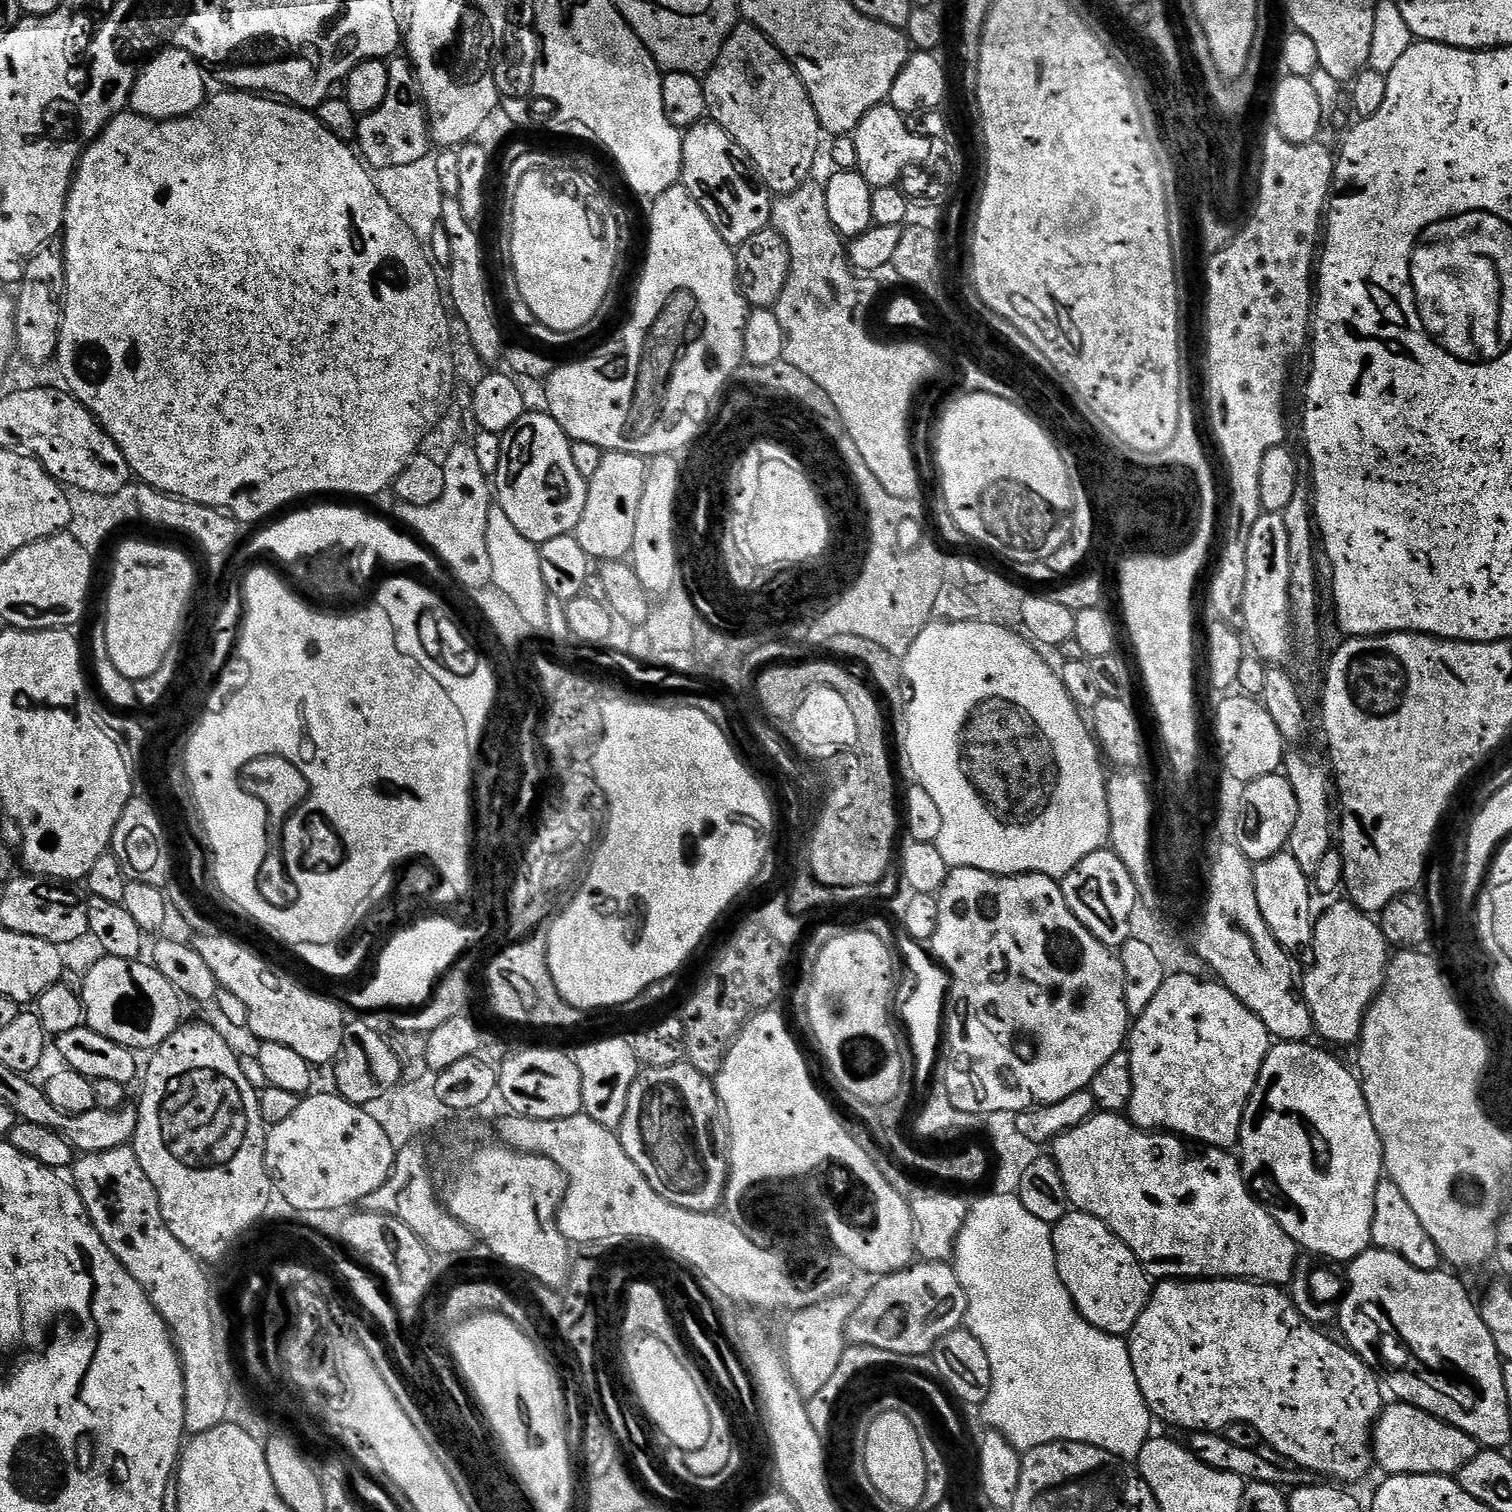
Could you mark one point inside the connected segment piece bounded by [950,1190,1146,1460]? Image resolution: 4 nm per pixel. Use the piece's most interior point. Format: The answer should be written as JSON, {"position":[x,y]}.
{"position":[1045,1375]}

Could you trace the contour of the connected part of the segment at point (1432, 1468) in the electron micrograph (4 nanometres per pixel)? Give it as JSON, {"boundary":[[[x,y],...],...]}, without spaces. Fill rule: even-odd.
{"boundary":[[[1411,1402],[1389,1403],[1376,1431],[1378,1460],[1385,1469],[1426,1470],[1427,1472],[1452,1473],[1466,1458],[1474,1458],[1482,1451],[1480,1437],[1454,1426]]]}

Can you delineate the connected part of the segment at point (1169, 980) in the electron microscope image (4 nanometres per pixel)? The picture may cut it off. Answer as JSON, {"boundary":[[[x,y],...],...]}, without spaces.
{"boundary":[[[1192,970],[1191,972],[1161,971],[1156,977],[1154,990],[1150,990],[1150,998],[1146,1002],[1142,1014],[1131,1025],[1131,1028],[1132,1033],[1129,1034],[1128,1044],[1126,1043],[1124,1048],[1126,1062],[1130,1066],[1130,1094],[1128,1095],[1128,1103],[1126,1105],[1128,1117],[1138,1124],[1163,1126],[1165,1129],[1175,1130],[1180,1134],[1189,1132],[1192,1135],[1189,1137],[1213,1146],[1235,1145],[1236,1127],[1240,1117],[1240,1103],[1244,1097],[1244,1092],[1248,1089],[1249,1082],[1252,1080],[1254,1070],[1258,1066],[1260,1055],[1263,1054],[1270,1040],[1270,1032],[1264,1021],[1251,1008],[1247,1008],[1237,996],[1230,994],[1230,990],[1226,990],[1218,982],[1214,982],[1210,978],[1199,975]]]}

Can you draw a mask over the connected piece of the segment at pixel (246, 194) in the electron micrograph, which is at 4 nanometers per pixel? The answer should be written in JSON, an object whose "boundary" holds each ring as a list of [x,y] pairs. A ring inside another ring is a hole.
{"boundary":[[[220,90],[220,91],[224,91],[224,92],[220,92],[220,93],[218,93],[218,94],[217,94],[217,96],[214,96],[214,94],[212,94],[212,95],[209,95],[209,96],[208,96],[208,97],[207,97],[207,99],[206,99],[206,101],[204,101],[204,104],[203,104],[203,105],[201,105],[201,107],[200,107],[200,108],[199,108],[199,109],[197,109],[197,111],[196,111],[196,112],[193,112],[193,114],[191,114],[191,115],[188,115],[188,116],[181,116],[181,117],[179,117],[179,118],[177,118],[177,119],[171,119],[171,120],[152,120],[152,119],[151,119],[151,118],[150,118],[150,117],[144,117],[144,116],[140,116],[140,115],[139,115],[139,114],[138,114],[138,113],[136,113],[136,112],[133,112],[133,111],[131,111],[131,110],[125,110],[125,111],[123,111],[123,112],[121,112],[121,113],[120,113],[120,115],[118,115],[118,116],[116,116],[116,117],[115,117],[115,118],[113,118],[113,119],[112,119],[112,120],[111,120],[111,122],[110,122],[110,123],[109,123],[109,124],[107,124],[107,125],[106,125],[106,126],[105,126],[105,127],[104,127],[104,130],[103,130],[103,132],[101,132],[101,133],[100,133],[100,135],[99,135],[99,136],[97,136],[97,137],[96,137],[96,139],[95,139],[95,140],[93,140],[93,141],[92,141],[92,143],[91,143],[91,144],[89,144],[89,145],[88,145],[88,147],[87,147],[87,148],[85,148],[85,150],[84,150],[84,154],[83,154],[83,156],[81,156],[81,157],[80,157],[80,163],[79,163],[79,164],[77,164],[77,165],[76,165],[76,171],[75,171],[75,173],[74,173],[74,175],[73,175],[73,178],[72,178],[72,186],[71,186],[71,188],[69,188],[69,190],[68,190],[68,202],[67,202],[67,204],[65,204],[65,206],[64,206],[64,218],[63,218],[63,221],[62,221],[62,236],[63,236],[63,232],[64,232],[64,240],[63,240],[63,239],[62,239],[62,251],[63,251],[63,253],[64,253],[64,282],[63,282],[63,285],[62,285],[62,319],[61,319],[61,321],[60,321],[60,341],[59,341],[59,342],[58,342],[58,346],[57,346],[57,347],[56,347],[56,355],[55,355],[55,357],[54,357],[54,360],[55,360],[55,363],[56,363],[56,364],[57,364],[57,365],[58,365],[58,367],[59,367],[59,370],[60,370],[60,373],[61,373],[61,374],[62,374],[62,378],[63,378],[63,379],[64,379],[64,382],[65,382],[65,385],[66,385],[66,388],[67,388],[67,391],[68,391],[68,392],[69,392],[69,393],[71,393],[71,395],[73,395],[73,396],[75,396],[75,397],[76,397],[76,399],[77,399],[77,400],[79,400],[79,401],[80,401],[80,403],[81,403],[81,404],[83,404],[83,405],[84,405],[84,406],[85,406],[85,407],[86,407],[86,408],[87,408],[87,409],[88,409],[88,411],[89,411],[89,412],[91,412],[91,413],[92,413],[92,414],[93,414],[93,416],[94,416],[94,417],[95,417],[95,420],[96,420],[96,421],[97,421],[97,423],[98,423],[98,424],[99,424],[99,425],[100,425],[100,427],[102,427],[102,428],[103,428],[103,429],[104,429],[104,430],[105,430],[105,431],[106,431],[106,432],[107,432],[107,433],[108,433],[108,436],[109,436],[109,437],[110,437],[110,438],[112,438],[112,439],[113,439],[113,441],[114,441],[114,443],[116,443],[116,444],[117,444],[117,446],[118,446],[118,447],[119,447],[119,448],[120,448],[120,449],[121,449],[121,450],[122,450],[122,454],[123,454],[123,455],[124,455],[124,457],[125,457],[125,458],[126,458],[126,462],[127,462],[127,463],[128,463],[128,467],[129,467],[129,469],[131,469],[131,471],[132,471],[132,472],[133,472],[133,473],[135,473],[135,475],[136,475],[136,472],[137,472],[137,474],[138,474],[138,475],[140,475],[140,476],[137,476],[137,477],[139,477],[139,479],[140,479],[140,480],[141,480],[141,481],[143,481],[143,483],[145,483],[145,484],[148,484],[148,485],[149,485],[149,486],[150,486],[150,487],[152,487],[152,488],[154,488],[154,489],[156,489],[156,490],[157,490],[157,491],[159,491],[159,492],[164,492],[164,493],[168,493],[168,495],[169,495],[169,496],[171,496],[171,497],[180,497],[180,499],[182,499],[182,500],[189,500],[189,501],[190,501],[190,502],[192,502],[192,503],[200,503],[200,504],[201,504],[201,505],[202,505],[202,506],[206,506],[206,507],[208,507],[208,505],[210,505],[210,504],[222,504],[222,505],[227,505],[227,506],[228,506],[228,508],[231,508],[231,512],[236,512],[236,515],[237,515],[237,516],[240,516],[240,517],[243,517],[243,518],[244,518],[244,520],[252,520],[252,519],[255,519],[255,518],[257,518],[257,517],[258,517],[258,516],[262,516],[262,515],[264,515],[264,512],[268,512],[268,509],[269,509],[269,508],[272,508],[272,507],[273,507],[273,505],[275,505],[275,504],[280,504],[280,502],[281,502],[281,500],[286,500],[286,499],[287,499],[287,498],[289,498],[289,497],[290,497],[290,496],[293,496],[293,493],[301,493],[301,492],[308,492],[308,491],[311,491],[311,490],[312,490],[312,489],[319,489],[319,488],[330,488],[330,489],[331,489],[331,490],[332,490],[332,491],[333,491],[333,492],[335,492],[335,494],[342,494],[342,492],[345,492],[345,494],[346,494],[346,495],[348,495],[348,496],[376,496],[376,495],[378,495],[378,494],[379,494],[379,492],[380,492],[380,491],[382,491],[382,490],[383,490],[383,488],[388,488],[388,489],[391,489],[391,488],[392,488],[392,487],[393,487],[393,485],[395,485],[395,482],[396,482],[396,476],[397,476],[397,475],[398,475],[398,473],[399,473],[399,472],[401,472],[401,470],[403,470],[403,468],[404,468],[404,466],[405,466],[405,464],[407,464],[407,462],[408,462],[408,458],[409,458],[409,456],[411,456],[411,455],[413,455],[413,453],[415,453],[415,452],[416,452],[416,451],[417,451],[417,449],[419,449],[419,447],[420,447],[420,443],[421,443],[421,442],[422,442],[422,440],[423,440],[423,438],[424,438],[424,436],[425,436],[425,435],[426,435],[426,433],[428,433],[428,432],[429,432],[429,431],[431,431],[431,429],[432,429],[432,428],[433,428],[433,427],[435,427],[435,426],[436,426],[436,424],[437,424],[437,423],[439,423],[439,421],[440,421],[440,420],[441,420],[441,419],[442,419],[442,417],[443,417],[443,416],[444,416],[444,415],[445,415],[445,412],[444,412],[444,407],[446,407],[446,406],[447,406],[447,404],[448,404],[448,399],[450,399],[450,398],[451,398],[451,396],[452,396],[452,360],[453,360],[453,364],[454,364],[454,356],[453,356],[453,353],[452,353],[452,352],[451,352],[451,351],[450,351],[450,341],[449,341],[449,342],[448,342],[448,312],[449,312],[449,309],[448,309],[448,308],[447,308],[447,307],[446,307],[446,304],[445,304],[445,308],[446,308],[446,309],[444,309],[444,304],[443,304],[443,302],[442,302],[442,301],[440,301],[440,288],[441,288],[441,292],[442,292],[442,284],[441,284],[441,281],[440,281],[440,284],[439,284],[439,282],[438,282],[438,281],[436,281],[436,272],[435,272],[435,270],[436,270],[436,271],[437,271],[437,269],[436,269],[436,268],[435,268],[435,267],[434,267],[434,264],[433,264],[433,261],[432,261],[432,260],[431,260],[431,259],[429,259],[429,257],[428,257],[428,256],[427,256],[427,255],[426,255],[426,248],[425,248],[425,245],[424,245],[424,244],[423,244],[423,243],[422,243],[422,241],[421,241],[421,240],[419,240],[419,239],[418,239],[418,238],[414,238],[414,230],[410,230],[410,226],[406,226],[406,222],[402,222],[402,218],[398,218],[398,214],[394,214],[394,210],[390,210],[390,202],[386,202],[386,198],[382,198],[382,194],[381,194],[381,193],[380,193],[380,191],[379,191],[379,190],[378,190],[378,186],[377,186],[377,185],[376,185],[376,181],[375,181],[375,179],[374,179],[374,176],[373,176],[373,173],[372,173],[372,172],[371,172],[371,171],[369,171],[369,169],[368,169],[368,168],[367,168],[367,167],[366,167],[366,165],[365,165],[365,163],[364,163],[364,161],[363,161],[363,159],[361,159],[361,157],[360,157],[360,156],[359,156],[359,155],[357,155],[357,153],[356,153],[356,152],[355,152],[355,151],[353,151],[353,149],[352,149],[352,148],[351,148],[351,147],[349,147],[349,145],[348,145],[348,144],[347,144],[347,143],[345,143],[345,141],[342,141],[342,140],[339,140],[339,139],[338,139],[338,138],[334,138],[334,134],[330,134],[330,130],[326,130],[326,126],[322,126],[322,122],[321,122],[321,121],[320,121],[320,120],[319,120],[319,118],[318,118],[318,117],[317,117],[317,116],[315,116],[315,115],[314,115],[314,114],[313,114],[313,113],[312,113],[312,112],[311,112],[311,111],[309,111],[309,109],[306,109],[306,108],[297,108],[297,107],[296,107],[296,105],[295,105],[295,104],[289,104],[289,103],[287,103],[287,102],[281,102],[281,101],[280,101],[280,100],[279,100],[279,99],[276,99],[276,98],[269,98],[269,97],[268,97],[268,96],[267,96],[267,95],[264,95],[264,94],[253,94],[253,93],[250,93],[250,92],[242,92],[242,91],[239,91],[239,90]]]}

